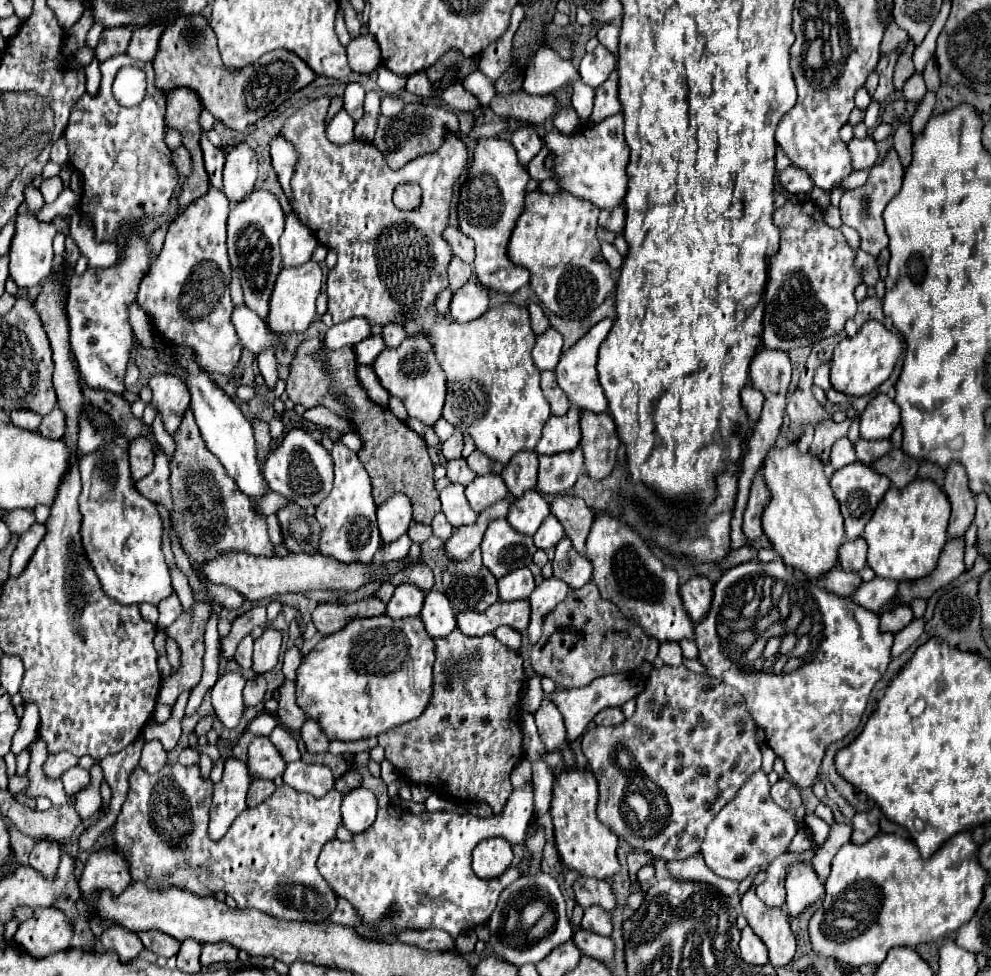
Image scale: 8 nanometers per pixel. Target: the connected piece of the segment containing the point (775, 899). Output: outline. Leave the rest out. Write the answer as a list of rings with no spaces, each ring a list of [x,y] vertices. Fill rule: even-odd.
[[[807,850],[801,854],[785,852],[783,856],[777,856],[765,870],[763,882],[757,886],[757,896],[767,906],[783,906],[783,892],[785,892],[785,876],[789,866],[793,864],[811,864],[815,852]]]

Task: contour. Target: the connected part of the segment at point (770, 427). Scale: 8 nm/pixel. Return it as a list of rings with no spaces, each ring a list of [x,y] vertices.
[[[761,348],[755,358],[751,360],[751,366],[749,366],[749,376],[751,376],[751,382],[757,390],[763,392],[765,396],[765,404],[763,404],[763,412],[761,412],[761,418],[759,422],[753,426],[753,434],[747,442],[747,454],[743,458],[743,466],[741,466],[741,474],[739,474],[739,490],[737,490],[737,500],[735,500],[735,508],[733,508],[733,518],[731,518],[731,548],[741,548],[745,546],[745,536],[743,536],[743,530],[741,530],[741,516],[743,516],[743,510],[745,510],[745,504],[747,504],[747,496],[749,496],[749,486],[751,486],[751,480],[755,476],[755,472],[763,466],[763,460],[773,444],[773,440],[777,438],[779,430],[781,430],[781,424],[783,424],[783,414],[785,414],[785,394],[787,394],[787,386],[791,382],[791,362],[789,362],[789,356],[787,352],[781,352],[781,350],[771,350],[771,348]]]

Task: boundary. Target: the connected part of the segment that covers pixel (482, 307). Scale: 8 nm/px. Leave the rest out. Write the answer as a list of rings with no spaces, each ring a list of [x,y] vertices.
[[[467,282],[463,288],[459,288],[459,292],[453,294],[449,316],[453,322],[465,324],[465,322],[477,320],[477,316],[485,314],[487,306],[489,306],[487,288],[475,284],[475,282]]]

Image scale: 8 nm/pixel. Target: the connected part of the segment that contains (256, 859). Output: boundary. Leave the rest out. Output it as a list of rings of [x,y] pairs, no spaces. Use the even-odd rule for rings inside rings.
[[[169,764],[155,776],[147,776],[147,772],[137,766],[129,778],[129,784],[127,802],[123,804],[115,822],[115,844],[125,852],[135,882],[151,884],[157,888],[175,886],[197,896],[215,896],[217,892],[225,892],[237,902],[239,908],[255,908],[287,922],[323,922],[333,912],[337,896],[331,892],[331,888],[327,888],[323,876],[319,876],[315,862],[323,844],[335,838],[335,830],[341,822],[341,792],[331,790],[323,798],[313,798],[283,784],[263,804],[241,812],[235,824],[229,828],[227,836],[219,842],[213,842],[207,834],[211,778],[203,778],[197,764]]]

